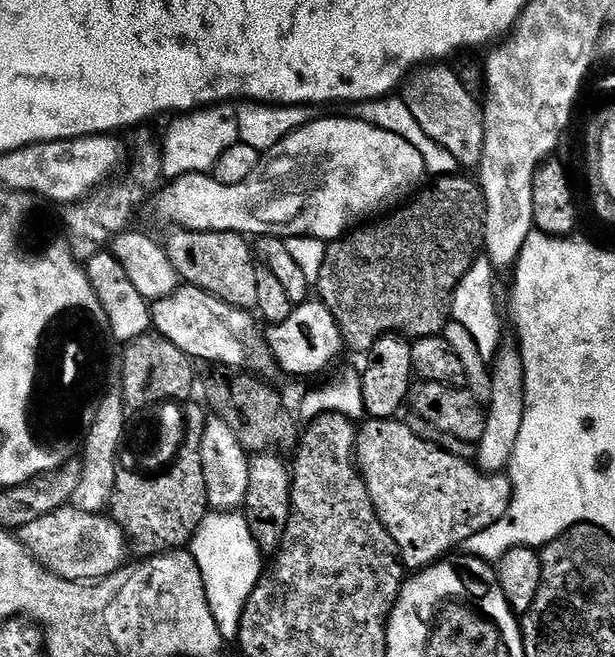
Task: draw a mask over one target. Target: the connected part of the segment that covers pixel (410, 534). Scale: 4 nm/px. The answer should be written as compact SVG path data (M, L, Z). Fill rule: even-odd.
M368 420L359 425L356 433L356 451L354 459L368 488L368 495L376 507L382 526L388 531L388 539L397 549L400 548L408 556L420 556L429 552L432 558L440 558L446 544L455 542L458 530L452 526L452 516L460 512L460 504L464 504L464 496L472 496L472 484L476 484L476 476L468 472L468 460L459 460L454 454L446 454L436 444L427 444L414 430L408 428L401 420Z

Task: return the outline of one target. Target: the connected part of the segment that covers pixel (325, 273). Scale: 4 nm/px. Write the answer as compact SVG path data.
M464 174L435 177L431 181L432 188L425 187L425 192L413 204L398 209L385 220L377 219L357 226L325 247L328 249L324 252L320 273L314 276L314 288L320 291L319 303L326 305L330 314L334 314L340 335L353 353L367 352L377 339L389 334L419 338L438 336L447 329L453 293L465 279L463 276L471 270L476 260L476 251L478 254L482 248L483 194L473 179L470 181L460 175Z

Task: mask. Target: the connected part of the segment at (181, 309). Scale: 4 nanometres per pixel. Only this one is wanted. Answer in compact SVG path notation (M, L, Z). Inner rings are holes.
M180 286L166 298L155 301L151 309L152 328L159 335L174 342L174 346L178 346L178 350L185 352L193 361L209 360L212 366L223 366L228 370L247 370L252 374L264 374L260 372L268 372L274 368L274 357L265 333L256 329L255 322L248 317L251 315L245 309L235 308L234 305L219 300L211 292L191 286Z

